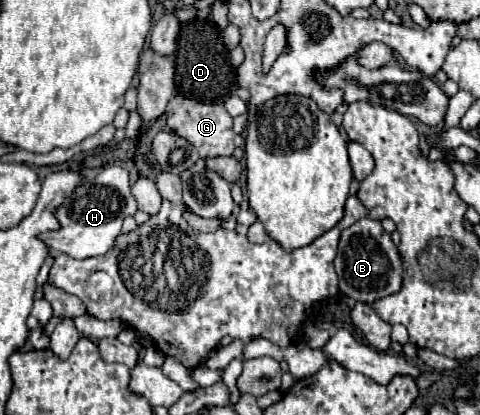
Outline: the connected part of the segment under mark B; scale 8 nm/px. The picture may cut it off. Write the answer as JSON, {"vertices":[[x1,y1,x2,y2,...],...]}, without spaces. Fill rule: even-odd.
{"vertices":[[362,218,342,232,338,254,334,258,334,268,338,274,338,288,342,296,348,296,356,302,370,304,382,296,398,292,398,288,402,286,402,260,400,260,396,246,394,246,394,256,392,252,386,252,386,260,384,260,382,238,384,238,382,222,372,220,372,218]]}

